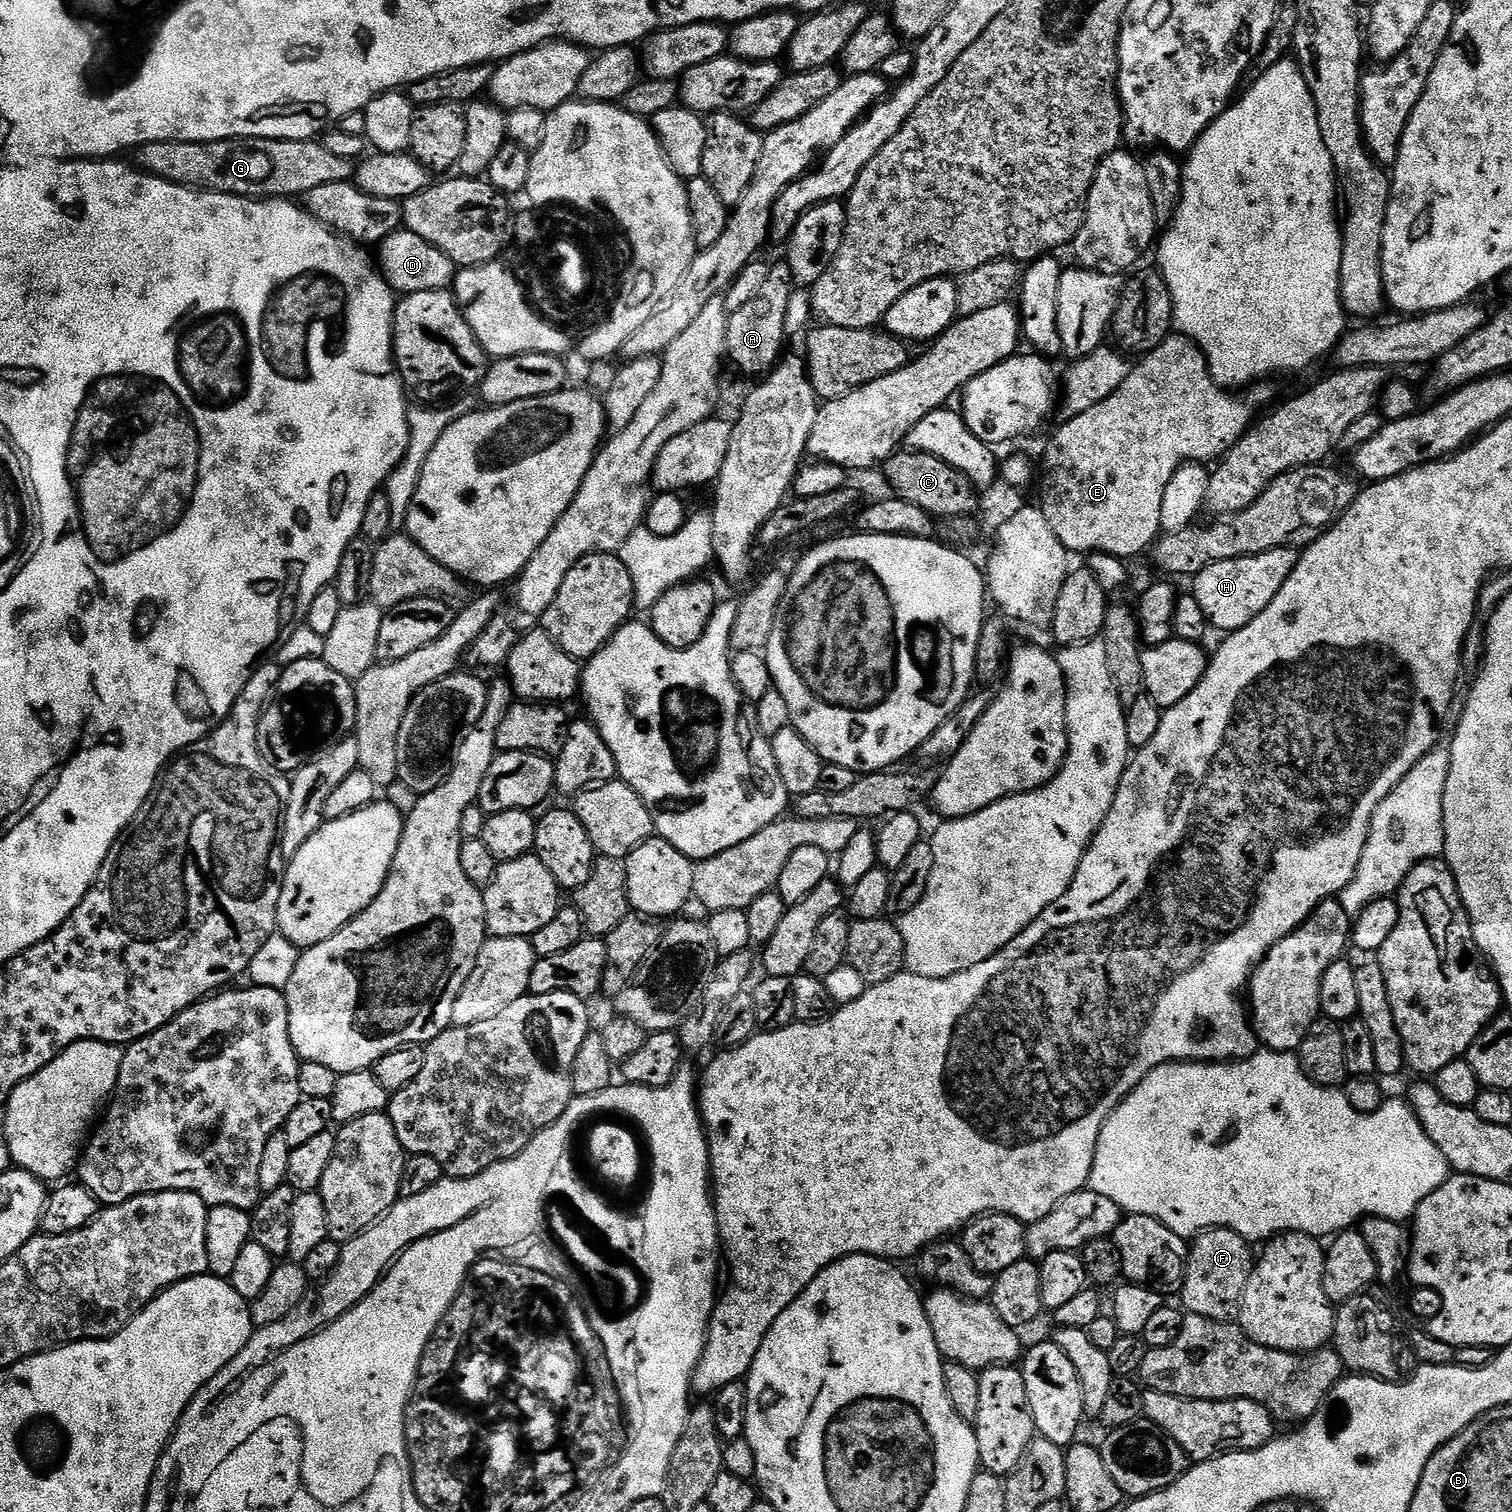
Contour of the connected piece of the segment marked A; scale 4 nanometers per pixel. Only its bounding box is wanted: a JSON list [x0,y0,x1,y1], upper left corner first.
[724,262,794,377]

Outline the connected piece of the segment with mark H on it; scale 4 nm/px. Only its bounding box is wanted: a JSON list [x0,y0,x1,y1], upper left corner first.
[1190,548,1297,634]

